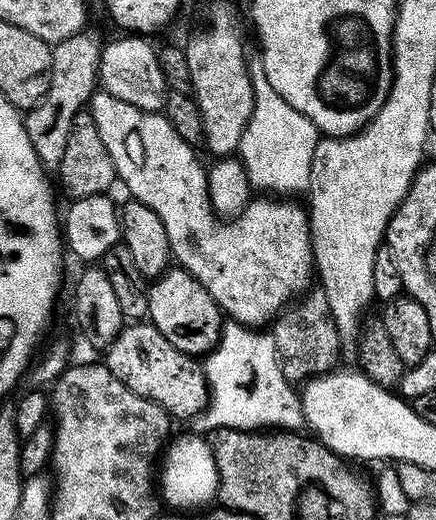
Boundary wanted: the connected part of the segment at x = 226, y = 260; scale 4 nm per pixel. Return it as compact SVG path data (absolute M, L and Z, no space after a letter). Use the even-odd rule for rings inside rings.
M103 91L93 93L90 112L98 127L98 135L102 135L106 151L110 151L119 184L124 184L135 200L146 203L146 207L150 207L154 215L162 219L175 264L194 275L194 279L198 279L198 283L210 291L214 303L218 303L218 307L235 324L267 326L276 320L281 310L309 292L314 281L314 258L310 222L303 204L295 205L288 201L292 199L273 199L264 195L260 197L261 201L249 200L239 217L225 223L212 212L206 165L196 158L197 150L179 137L163 112L148 113L130 103L122 103L122 99L114 99L114 95Z

